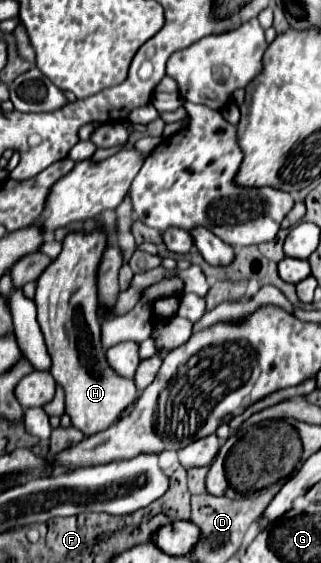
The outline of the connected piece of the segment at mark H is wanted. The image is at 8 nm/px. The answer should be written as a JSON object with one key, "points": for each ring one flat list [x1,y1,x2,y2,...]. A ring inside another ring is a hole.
{"points":[[69,233,63,241,61,255,43,271,43,275,37,279,37,293,35,293,35,305,37,305,37,319,39,327,45,337,47,351,51,355,51,375,65,391,65,413,71,417,73,427,83,431,87,437,99,431,105,431,109,425,113,425,119,415,139,399,137,387,133,379,123,379,121,375,115,375,111,371,111,365,107,363,105,349,101,345,101,321,97,317,97,265,101,261,103,251,107,249,107,235,105,233]]}

